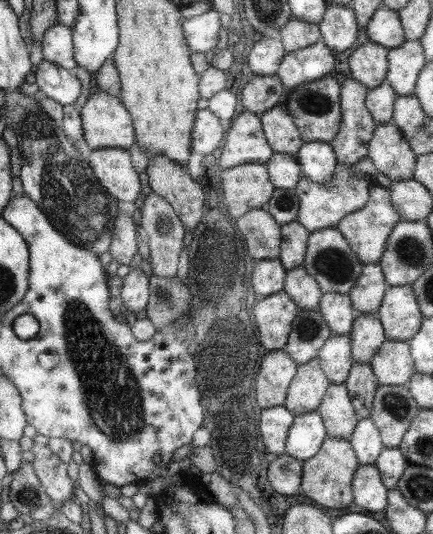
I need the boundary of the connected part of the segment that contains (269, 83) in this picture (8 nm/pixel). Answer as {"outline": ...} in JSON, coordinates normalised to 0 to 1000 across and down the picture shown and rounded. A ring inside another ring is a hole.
{"outline":[[[594,142],[557,170],[557,189],[564,204],[580,212],[612,212],[621,204],[651,193],[649,178],[661,182],[663,163],[649,148],[635,142]],[[658,170],[658,178],[654,178]]]}

